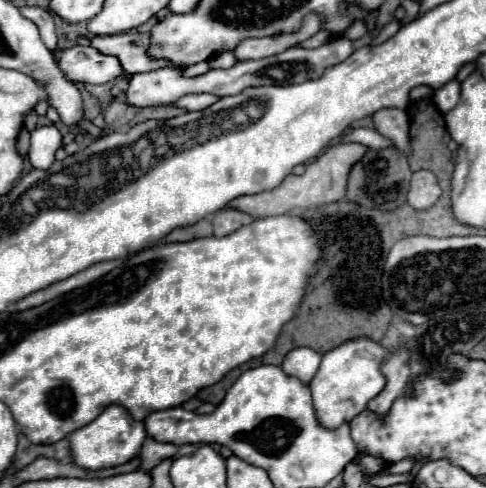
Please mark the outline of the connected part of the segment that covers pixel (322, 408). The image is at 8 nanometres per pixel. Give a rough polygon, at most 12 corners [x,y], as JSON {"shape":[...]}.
{"shape":[[370,337],[322,357],[310,381],[320,425],[352,421],[386,385]]}

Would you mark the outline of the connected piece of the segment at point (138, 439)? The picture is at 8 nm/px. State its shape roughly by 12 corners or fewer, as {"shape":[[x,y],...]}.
{"shape":[[108,405],[70,433],[76,465],[98,471],[140,453],[146,427]]}

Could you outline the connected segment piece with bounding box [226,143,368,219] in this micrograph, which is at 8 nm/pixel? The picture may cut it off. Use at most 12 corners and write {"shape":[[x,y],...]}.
{"shape":[[360,143],[328,147],[302,175],[226,207],[256,217],[298,213],[344,197]]}

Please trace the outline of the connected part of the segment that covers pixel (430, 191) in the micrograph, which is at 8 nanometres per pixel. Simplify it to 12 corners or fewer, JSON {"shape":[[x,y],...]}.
{"shape":[[430,171],[412,175],[408,203],[430,207],[442,193]]}

